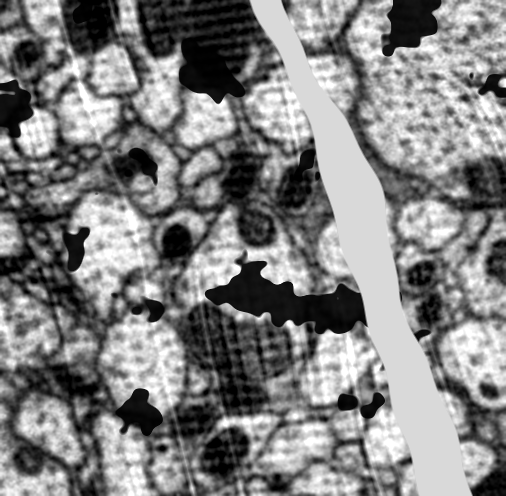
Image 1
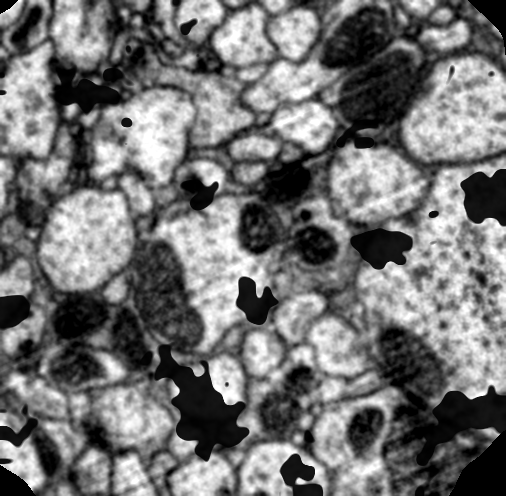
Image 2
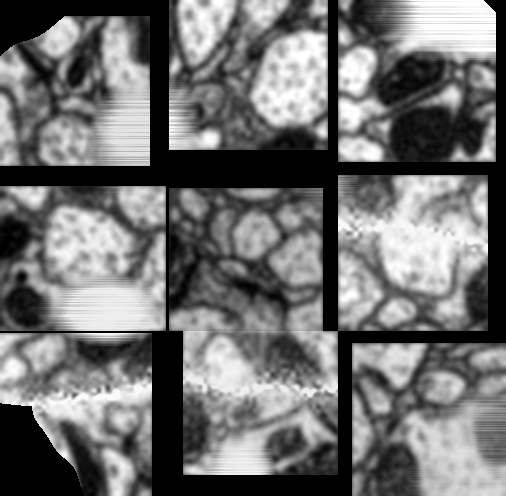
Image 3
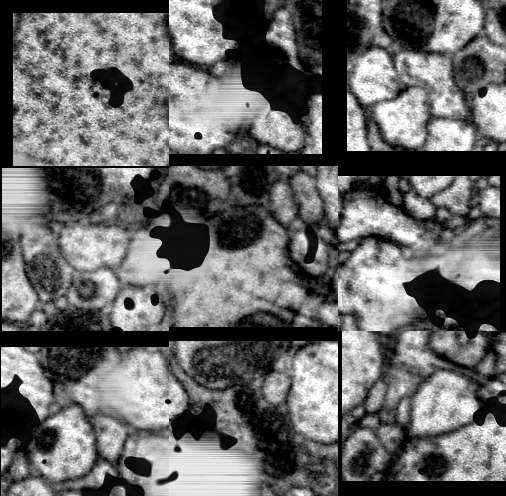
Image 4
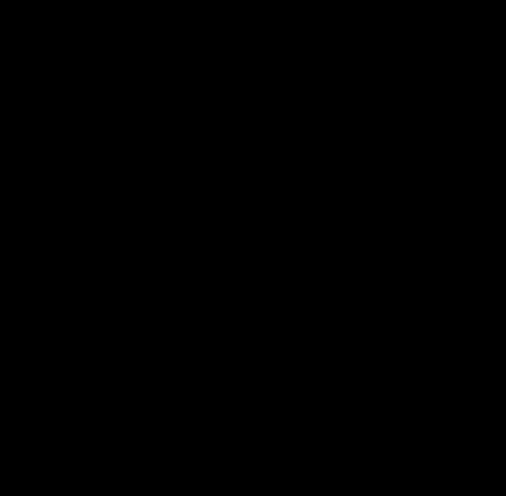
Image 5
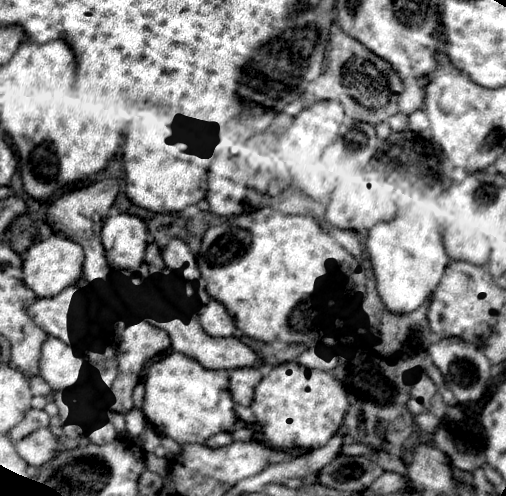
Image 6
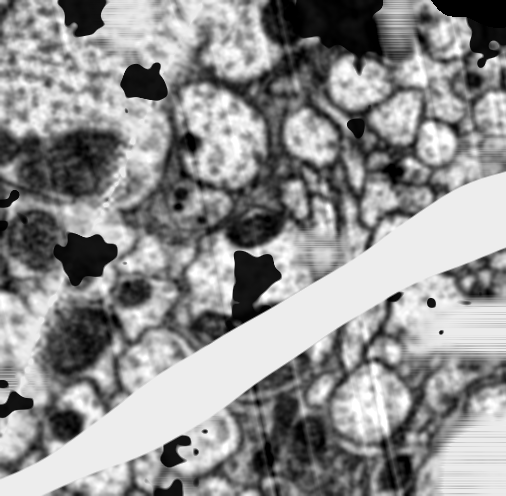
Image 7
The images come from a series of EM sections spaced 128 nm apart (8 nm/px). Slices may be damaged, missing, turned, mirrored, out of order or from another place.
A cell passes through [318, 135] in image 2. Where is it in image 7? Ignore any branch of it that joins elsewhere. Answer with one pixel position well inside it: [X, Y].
[308, 136]

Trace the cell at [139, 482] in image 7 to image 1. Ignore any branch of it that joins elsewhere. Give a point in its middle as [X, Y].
[350, 422]

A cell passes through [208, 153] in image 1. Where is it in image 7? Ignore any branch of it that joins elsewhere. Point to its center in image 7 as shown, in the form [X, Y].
[323, 223]

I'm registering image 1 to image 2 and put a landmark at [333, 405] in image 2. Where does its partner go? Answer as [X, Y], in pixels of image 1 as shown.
[464, 269]

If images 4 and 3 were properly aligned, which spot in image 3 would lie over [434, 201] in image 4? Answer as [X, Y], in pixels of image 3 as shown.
[223, 251]

